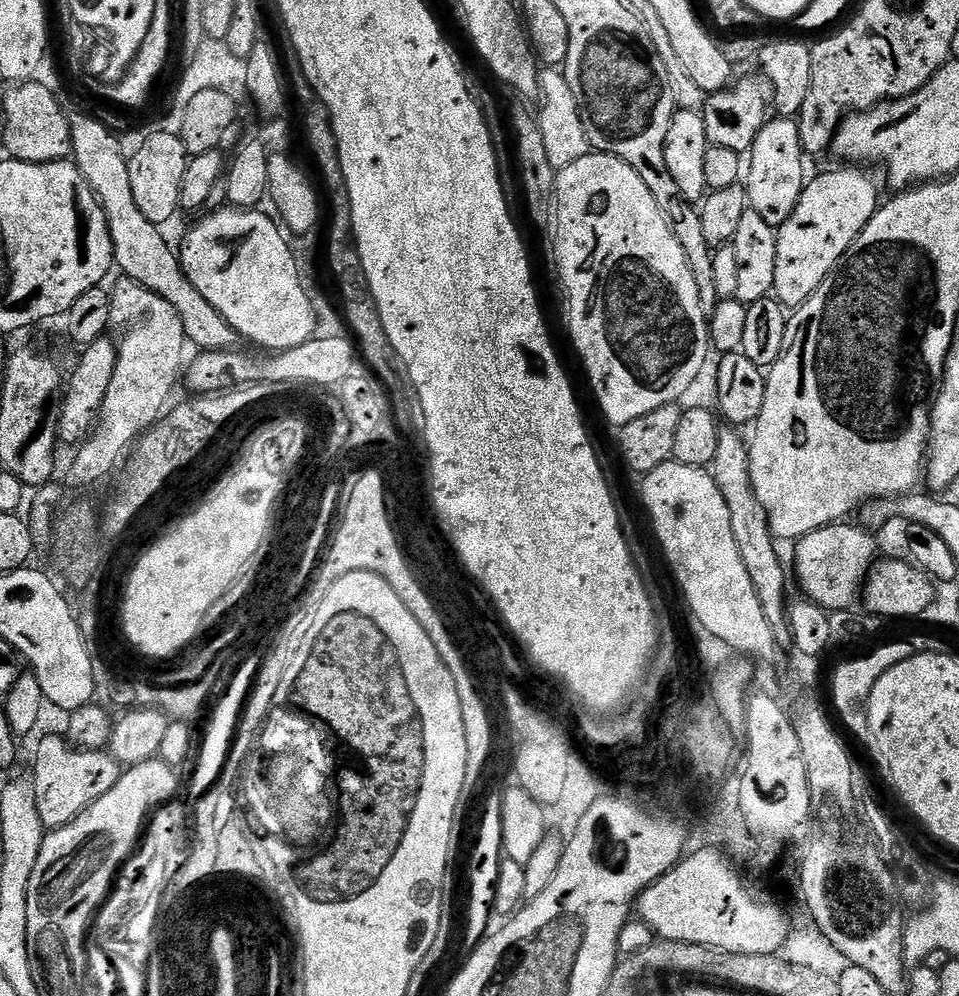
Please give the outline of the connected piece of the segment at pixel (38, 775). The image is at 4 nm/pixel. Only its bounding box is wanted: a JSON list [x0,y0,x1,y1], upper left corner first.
[30,735,122,830]

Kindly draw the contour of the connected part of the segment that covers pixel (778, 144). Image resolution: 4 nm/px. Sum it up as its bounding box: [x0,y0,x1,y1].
[744,117,806,229]

